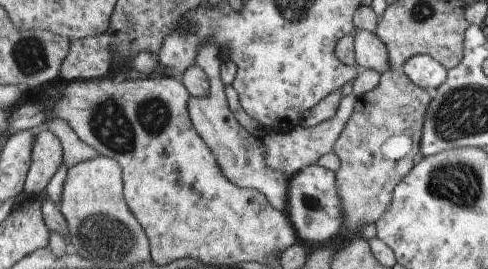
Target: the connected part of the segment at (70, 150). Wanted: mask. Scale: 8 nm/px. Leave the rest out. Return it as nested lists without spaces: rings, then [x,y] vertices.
[[[52,117],[45,128],[58,138],[62,151],[61,163],[66,166],[66,169],[78,164],[78,162],[92,160],[94,156],[99,156],[90,146],[86,146],[84,142],[78,140],[74,132],[72,132],[72,128],[68,128],[68,124],[64,120]]]

